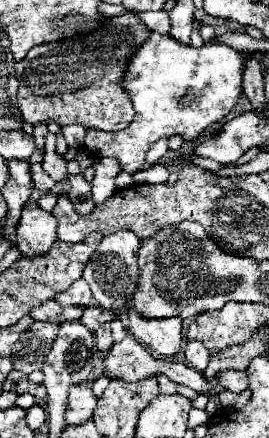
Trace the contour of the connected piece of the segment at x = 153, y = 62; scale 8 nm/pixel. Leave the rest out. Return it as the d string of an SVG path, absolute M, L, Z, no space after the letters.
M152 33L152 37L140 47L140 51L132 55L132 61L130 61L128 73L126 73L126 81L124 81L124 87L130 93L130 99L136 109L134 121L126 129L116 131L116 133L108 133L108 131L95 128L86 129L84 149L96 159L102 159L102 157L118 159L122 165L122 173L116 177L116 187L118 189L128 187L130 183L134 183L132 175L142 169L146 151L152 147L152 143L156 143L162 137L172 137L172 135L180 135L184 141L198 141L198 137L212 123L220 123L236 107L236 103L244 91L242 89L244 67L246 67L244 53L240 53L228 45L208 43L208 45L202 45L200 49L196 49L190 45L180 45L170 35Z

